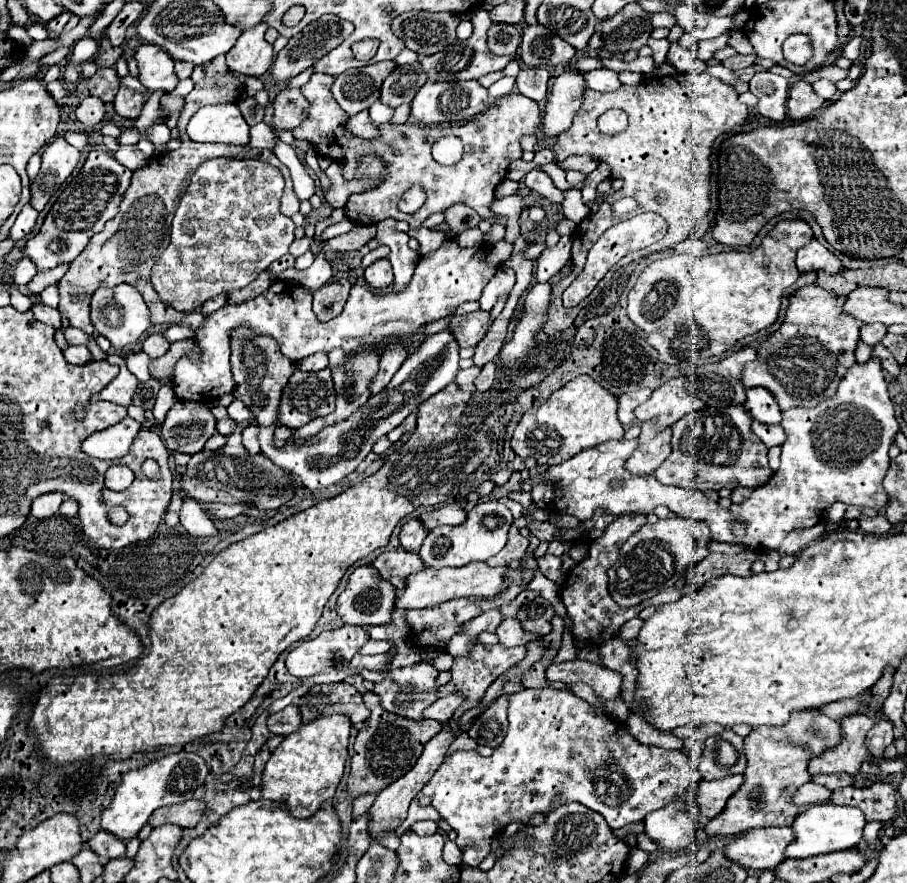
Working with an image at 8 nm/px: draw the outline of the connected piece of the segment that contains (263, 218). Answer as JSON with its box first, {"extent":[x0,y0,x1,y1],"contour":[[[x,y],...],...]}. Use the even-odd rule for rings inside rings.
{"extent":[151,158,295,312],"contour":[[[211,158],[203,162],[193,174],[191,184],[175,212],[171,242],[151,270],[151,282],[161,300],[179,312],[193,312],[203,302],[219,294],[229,294],[245,288],[263,270],[267,270],[271,262],[287,254],[289,244],[295,240],[295,224],[279,210],[283,188],[285,184],[279,168],[261,160]]]}

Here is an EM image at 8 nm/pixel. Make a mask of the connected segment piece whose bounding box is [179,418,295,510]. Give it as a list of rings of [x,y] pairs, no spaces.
[[[253,418],[249,422],[237,424],[237,430],[227,438],[227,444],[215,452],[201,450],[191,456],[185,474],[181,476],[181,496],[191,498],[199,504],[211,504],[211,502],[223,502],[223,504],[235,504],[235,502],[253,502],[257,508],[271,510],[279,508],[281,504],[287,504],[295,494],[295,482],[291,472],[281,470],[275,466],[269,458],[263,454],[249,454],[245,446],[241,444],[241,430],[255,422]]]

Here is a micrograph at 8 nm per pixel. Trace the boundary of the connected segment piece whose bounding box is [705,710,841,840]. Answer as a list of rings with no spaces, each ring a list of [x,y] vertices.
[[[815,710],[793,712],[789,722],[779,728],[759,726],[745,738],[745,782],[727,802],[727,808],[719,816],[707,822],[705,834],[709,838],[733,838],[745,830],[761,826],[791,826],[799,808],[791,804],[793,792],[811,780],[807,772],[809,758],[821,754],[825,748],[831,748],[841,738],[841,726],[837,720],[831,720]]]

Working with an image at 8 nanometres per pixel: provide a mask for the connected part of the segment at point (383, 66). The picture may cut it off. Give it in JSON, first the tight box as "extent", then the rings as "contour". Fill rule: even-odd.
{"extent":[331,60,397,116],"contour":[[[385,60],[339,74],[331,88],[333,98],[349,116],[367,110],[373,102],[379,100],[381,84],[393,72],[395,66],[397,66],[395,62]]]}

